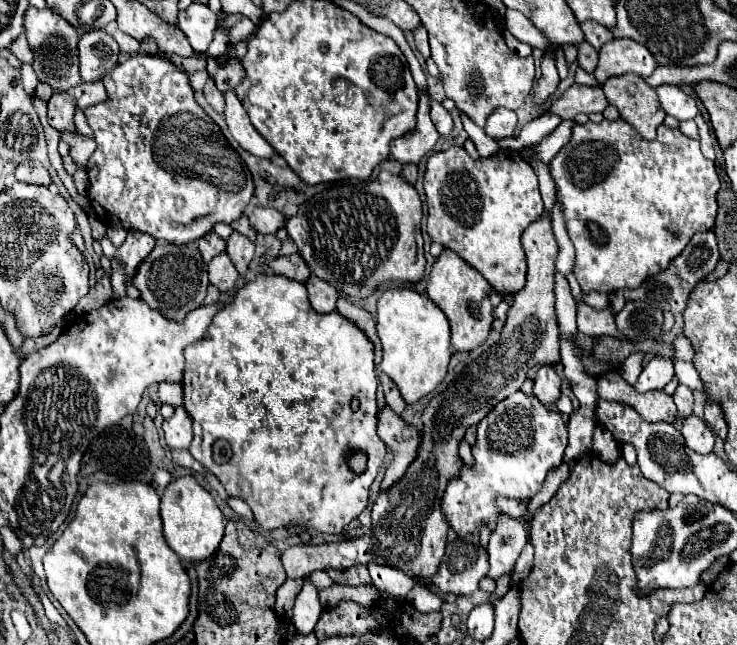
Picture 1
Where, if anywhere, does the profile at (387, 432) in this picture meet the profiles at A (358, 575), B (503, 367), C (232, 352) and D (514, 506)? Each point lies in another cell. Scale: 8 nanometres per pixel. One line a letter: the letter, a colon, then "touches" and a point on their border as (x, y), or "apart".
A: apart
B: touches (408, 467)
C: touches (378, 435)
D: apart

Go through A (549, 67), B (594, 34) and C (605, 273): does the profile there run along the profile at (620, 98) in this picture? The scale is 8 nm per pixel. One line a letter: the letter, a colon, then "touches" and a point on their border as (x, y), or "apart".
A: apart
B: apart
C: touches (639, 132)

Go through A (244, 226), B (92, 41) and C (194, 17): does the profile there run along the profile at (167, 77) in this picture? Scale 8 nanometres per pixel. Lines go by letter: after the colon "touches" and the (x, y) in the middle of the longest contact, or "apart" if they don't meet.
A: touches (236, 219)
B: touches (109, 72)
C: apart

